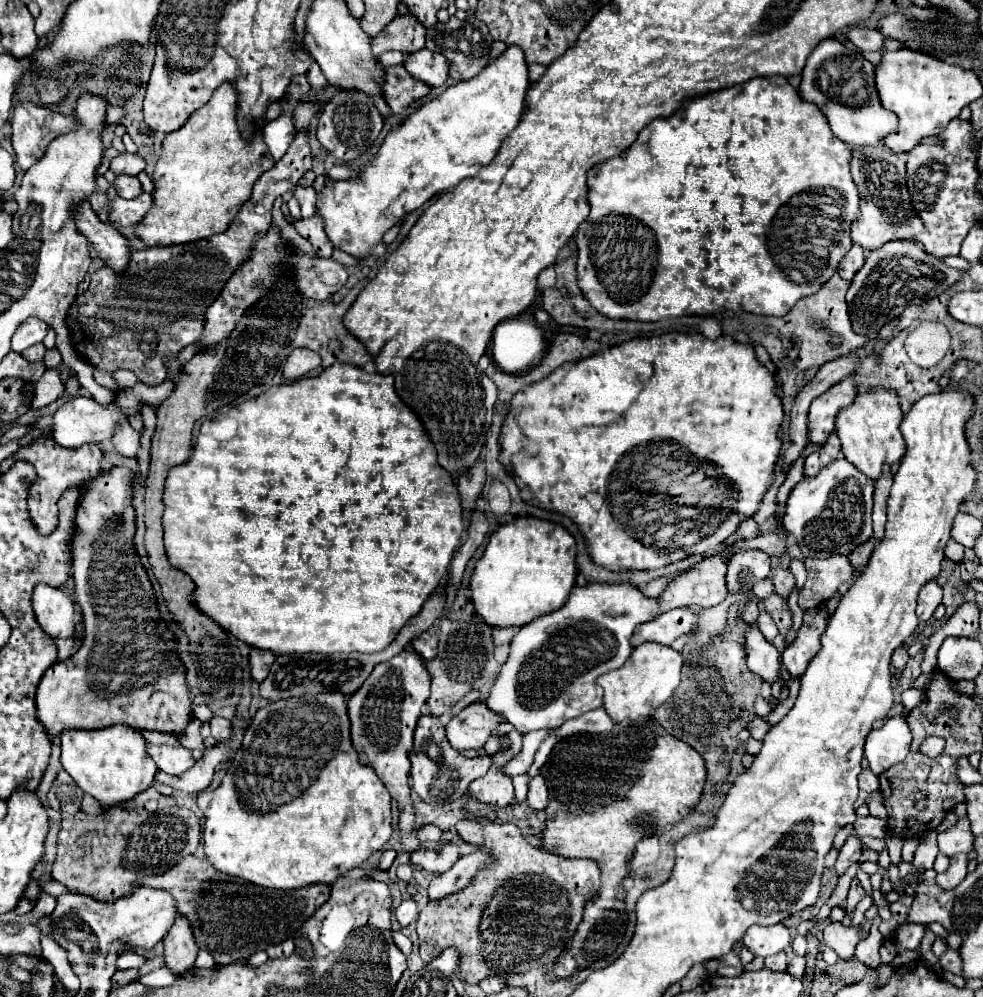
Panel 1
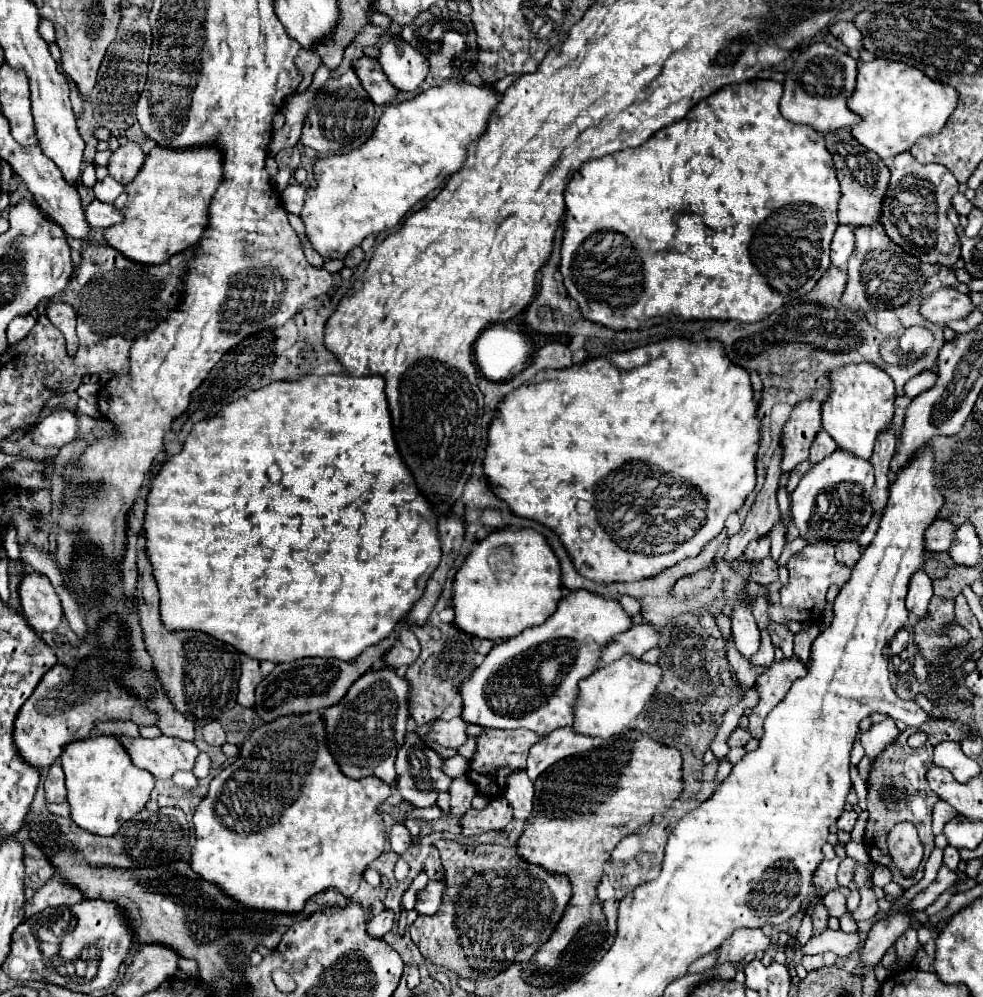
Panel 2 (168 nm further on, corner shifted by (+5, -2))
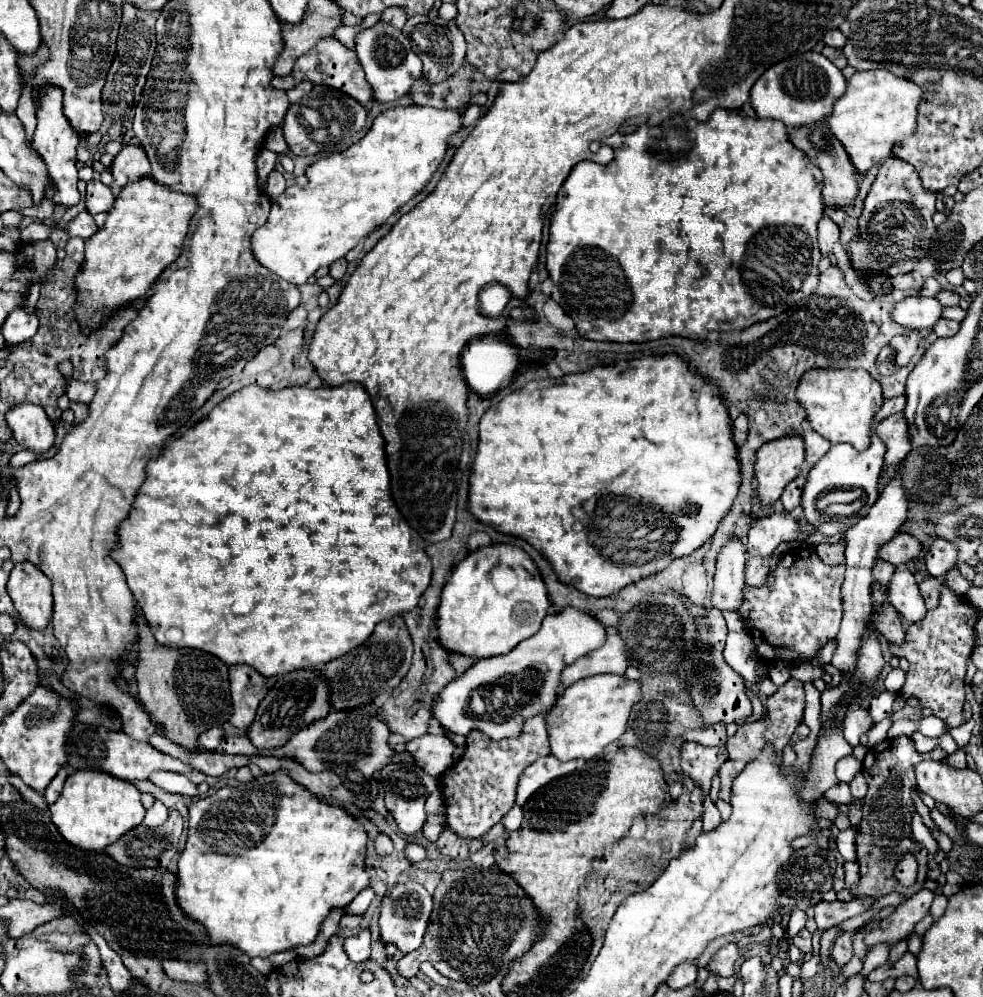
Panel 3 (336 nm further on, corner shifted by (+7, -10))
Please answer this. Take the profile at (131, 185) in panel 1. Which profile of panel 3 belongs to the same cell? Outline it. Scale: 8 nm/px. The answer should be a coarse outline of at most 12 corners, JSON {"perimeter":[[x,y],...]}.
{"perimeter":[[87,183],[87,211],[97,215],[115,203],[111,187]]}

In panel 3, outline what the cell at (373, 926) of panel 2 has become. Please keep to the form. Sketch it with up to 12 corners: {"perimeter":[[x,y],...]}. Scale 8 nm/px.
{"perimeter":[[371,929],[345,939],[345,951],[355,963],[371,957]]}

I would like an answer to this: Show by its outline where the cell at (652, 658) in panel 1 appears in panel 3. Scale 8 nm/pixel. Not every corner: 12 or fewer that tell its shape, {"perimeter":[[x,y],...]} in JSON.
{"perimeter":[[593,675],[545,721],[561,761],[597,757],[625,733],[641,681]]}

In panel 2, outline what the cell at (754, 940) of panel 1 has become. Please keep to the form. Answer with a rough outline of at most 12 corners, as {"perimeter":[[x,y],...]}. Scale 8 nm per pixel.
{"perimeter":[[739,929],[723,943],[717,963],[739,963],[747,953],[765,951],[761,929]]}

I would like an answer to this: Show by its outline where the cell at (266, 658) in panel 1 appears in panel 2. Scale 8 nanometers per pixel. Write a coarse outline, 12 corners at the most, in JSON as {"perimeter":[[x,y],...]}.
{"perimeter":[[241,655],[237,703],[253,707],[255,687],[275,663]]}

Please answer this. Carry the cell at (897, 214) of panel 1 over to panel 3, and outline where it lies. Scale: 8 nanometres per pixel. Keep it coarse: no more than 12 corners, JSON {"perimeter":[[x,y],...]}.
{"perimeter":[[829,125],[799,127],[789,137],[817,163],[823,201],[851,207],[861,173]]}

